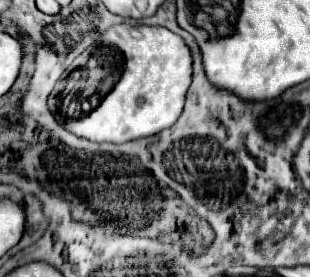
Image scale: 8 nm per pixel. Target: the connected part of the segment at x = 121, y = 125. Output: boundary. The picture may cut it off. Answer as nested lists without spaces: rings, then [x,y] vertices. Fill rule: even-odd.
[[[116,24],[102,34],[102,44],[114,44],[122,52],[122,76],[90,116],[66,120],[66,130],[92,142],[118,144],[170,128],[180,118],[186,90],[192,84],[192,52],[184,40],[164,26]]]

